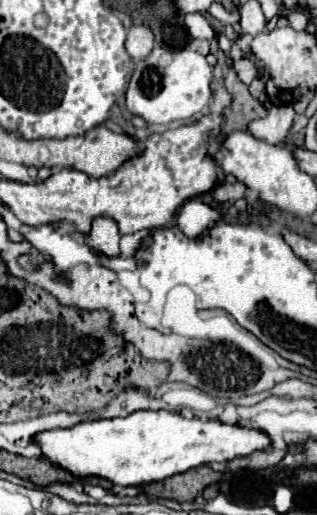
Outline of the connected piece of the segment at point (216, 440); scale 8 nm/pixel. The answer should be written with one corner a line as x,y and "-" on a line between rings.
166,410
136,411
128,417
84,421
68,429
44,431
36,435
36,443
42,447
44,459
70,471
72,475
96,475
122,487
162,481
200,465
208,465
224,473
226,463
234,457
246,457
254,451
266,451
272,447
268,433
260,429
220,421
202,421
196,417
186,419

